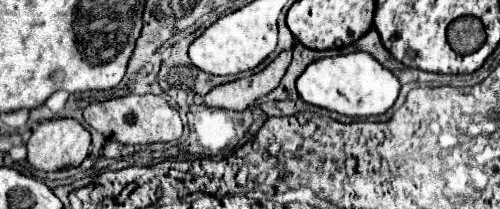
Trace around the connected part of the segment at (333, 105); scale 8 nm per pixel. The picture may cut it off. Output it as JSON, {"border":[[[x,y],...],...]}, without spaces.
{"border":[[[358,51],[350,55],[324,57],[310,63],[306,71],[298,77],[296,89],[306,103],[312,103],[316,107],[348,117],[372,117],[386,113],[394,105],[400,91],[400,81],[374,57]]]}

